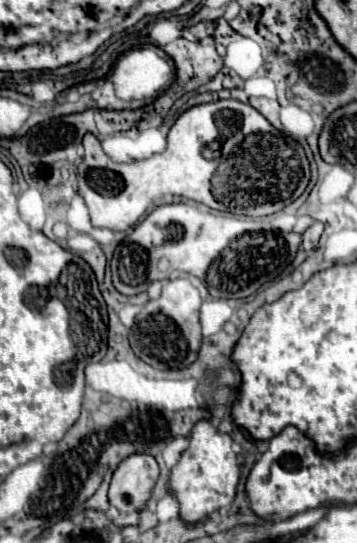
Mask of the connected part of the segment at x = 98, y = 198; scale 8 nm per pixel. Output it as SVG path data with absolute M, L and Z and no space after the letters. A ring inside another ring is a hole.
M216 100L188 108L176 118L170 128L168 148L162 154L154 154L146 160L118 164L104 154L100 142L90 133L83 137L82 144L86 154L82 164L78 166L78 192L90 210L92 224L100 228L110 228L114 232L134 226L138 218L148 210L148 206L152 206L152 202L164 194L178 194L220 212L266 216L282 210L292 200L296 200L310 180L310 168L302 146L290 136L276 130L250 104L242 104L238 100Z

